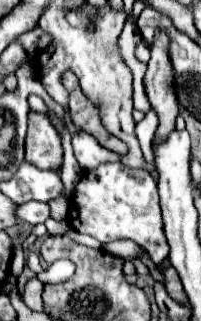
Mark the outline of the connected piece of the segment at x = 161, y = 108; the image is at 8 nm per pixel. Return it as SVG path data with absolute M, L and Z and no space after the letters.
M159 32L155 36L155 44L151 46L151 60L147 64L147 72L143 78L147 98L157 112L159 126L155 130L155 142L153 148L159 142L167 140L167 134L175 130L175 118L179 114L179 104L173 92L173 66L167 54L167 34Z

